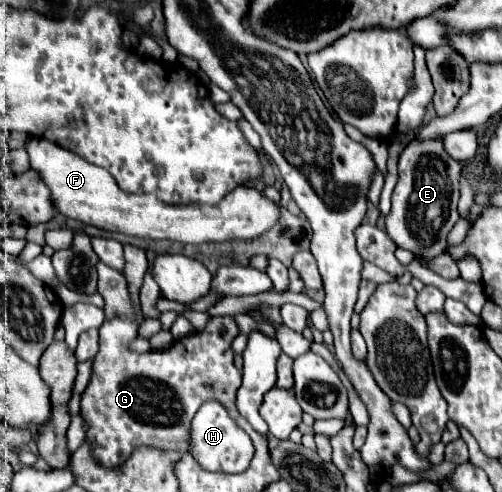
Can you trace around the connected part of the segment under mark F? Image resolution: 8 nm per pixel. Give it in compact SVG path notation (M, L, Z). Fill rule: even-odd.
M32 139L28 141L26 149L30 155L30 167L40 171L42 179L48 181L56 209L72 219L80 219L82 223L94 225L108 233L200 245L212 241L220 243L236 239L258 239L280 221L280 205L248 185L234 187L216 205L170 205L162 203L154 195L136 195L122 191L116 179L112 179L106 169L88 163L80 155L58 147L56 143Z

